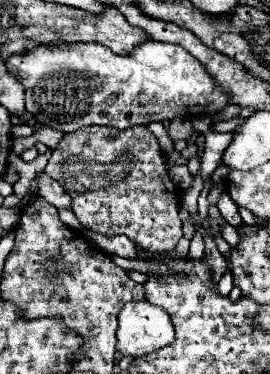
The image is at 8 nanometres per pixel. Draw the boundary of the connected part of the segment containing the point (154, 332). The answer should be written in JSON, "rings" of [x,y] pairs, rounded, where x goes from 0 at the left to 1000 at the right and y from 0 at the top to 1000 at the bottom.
{"rings":[[[548,805],[467,810],[437,842],[430,939],[481,955],[548,949],[644,912],[622,837]]]}

